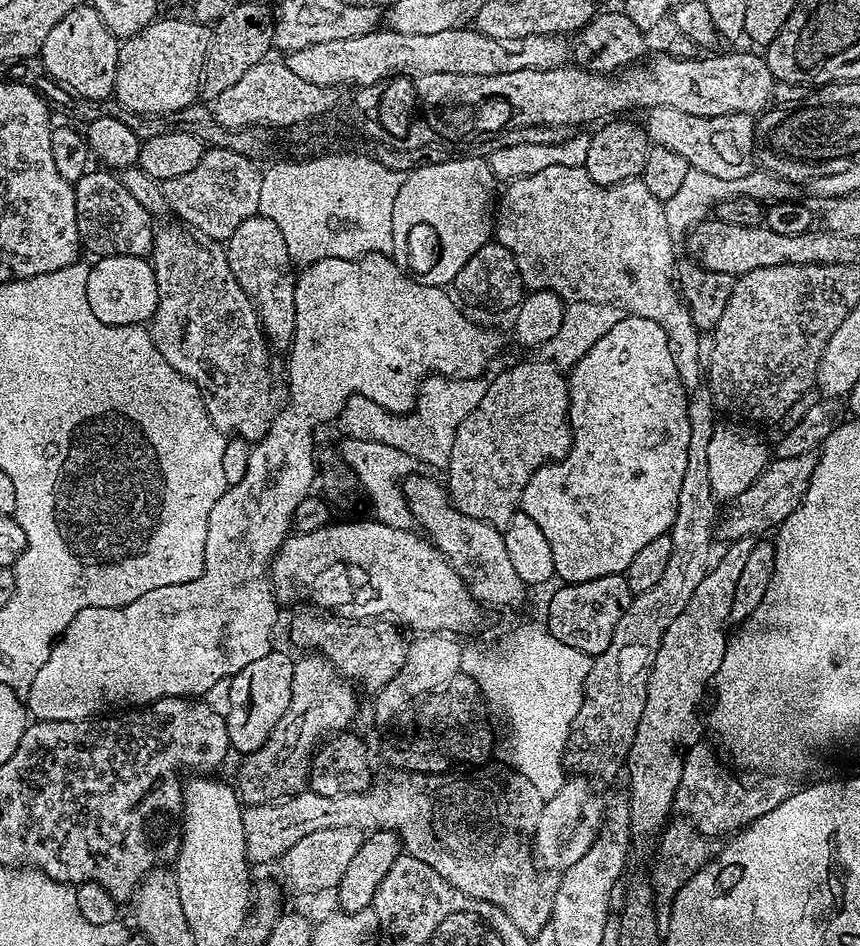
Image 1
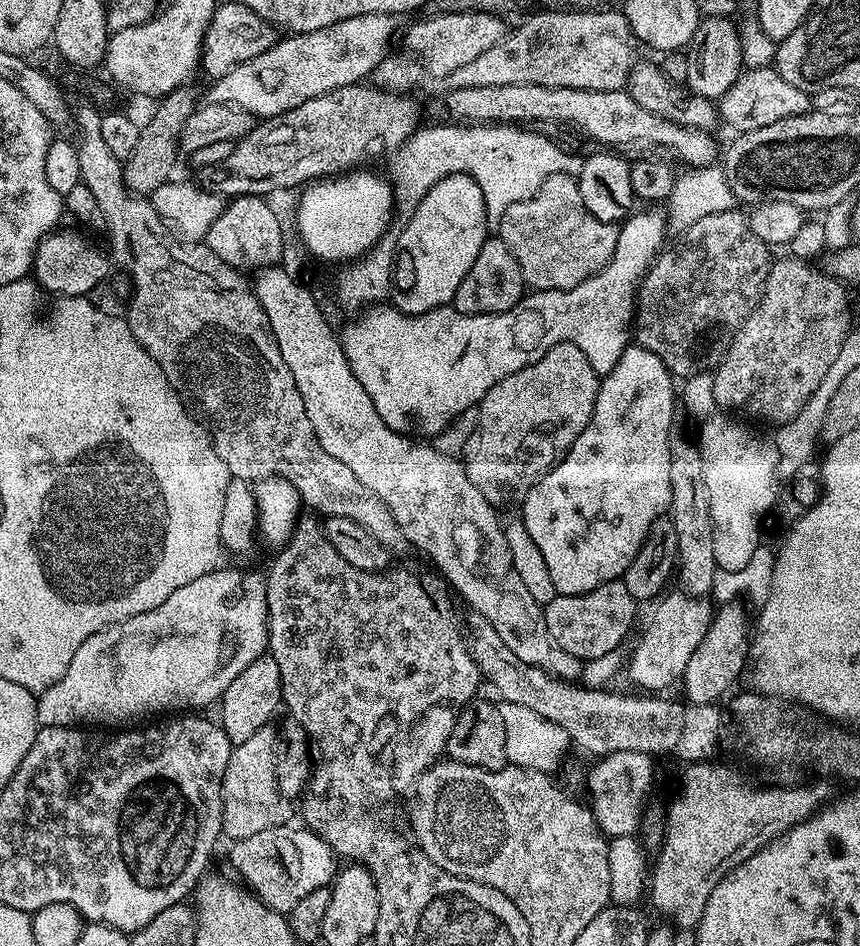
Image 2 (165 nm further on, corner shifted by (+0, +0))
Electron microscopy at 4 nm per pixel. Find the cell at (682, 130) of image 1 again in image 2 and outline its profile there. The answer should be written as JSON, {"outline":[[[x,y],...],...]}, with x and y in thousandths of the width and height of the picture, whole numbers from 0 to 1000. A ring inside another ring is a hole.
{"outline":[[[556,91],[528,93],[520,98],[516,114],[524,126],[549,133],[619,133],[623,129],[645,128],[660,131],[679,144],[694,148],[712,159],[723,156],[778,156],[805,178],[827,174],[834,168],[833,148],[827,138],[788,133],[765,121],[742,112],[728,95],[667,95],[649,91]]]}

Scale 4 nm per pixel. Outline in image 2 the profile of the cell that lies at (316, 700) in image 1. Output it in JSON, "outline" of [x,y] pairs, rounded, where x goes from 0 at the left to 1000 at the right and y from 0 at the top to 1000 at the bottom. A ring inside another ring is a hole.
{"outline":[[[313,767],[300,772],[300,776],[286,780],[286,784],[273,788],[263,810],[260,826],[256,828],[256,873],[262,885],[273,890],[305,882],[305,877],[329,875],[342,863],[342,850],[331,846],[321,826],[321,792],[323,774]]]}

